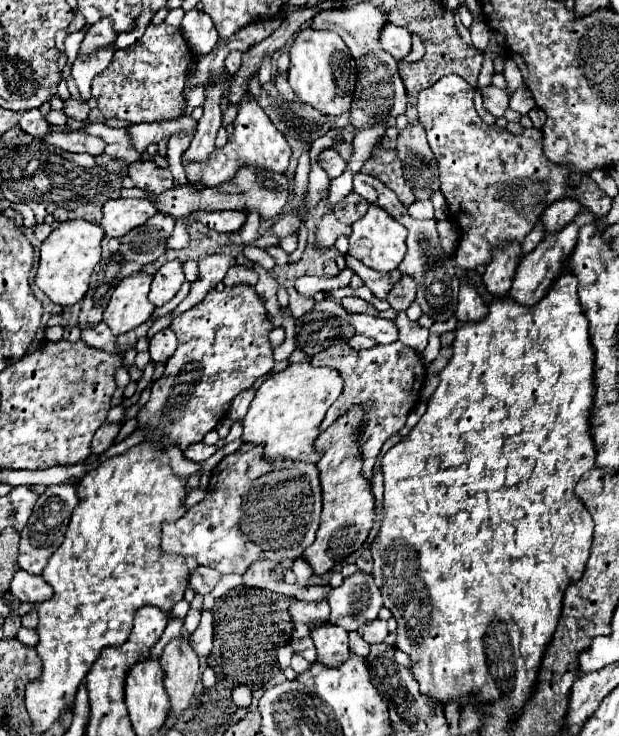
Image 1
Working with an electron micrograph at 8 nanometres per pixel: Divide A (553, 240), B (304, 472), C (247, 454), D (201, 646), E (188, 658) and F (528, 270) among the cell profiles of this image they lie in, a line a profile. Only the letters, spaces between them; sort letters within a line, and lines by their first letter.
A F
B C
D
E

